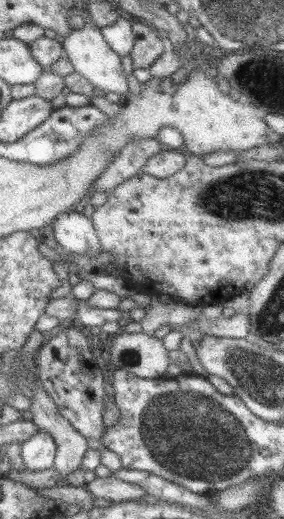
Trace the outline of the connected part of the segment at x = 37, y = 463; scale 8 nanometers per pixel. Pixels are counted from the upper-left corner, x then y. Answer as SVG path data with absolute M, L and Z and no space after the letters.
M39 430L31 439L21 444L23 461L29 471L54 468L57 458L57 443L47 431Z

